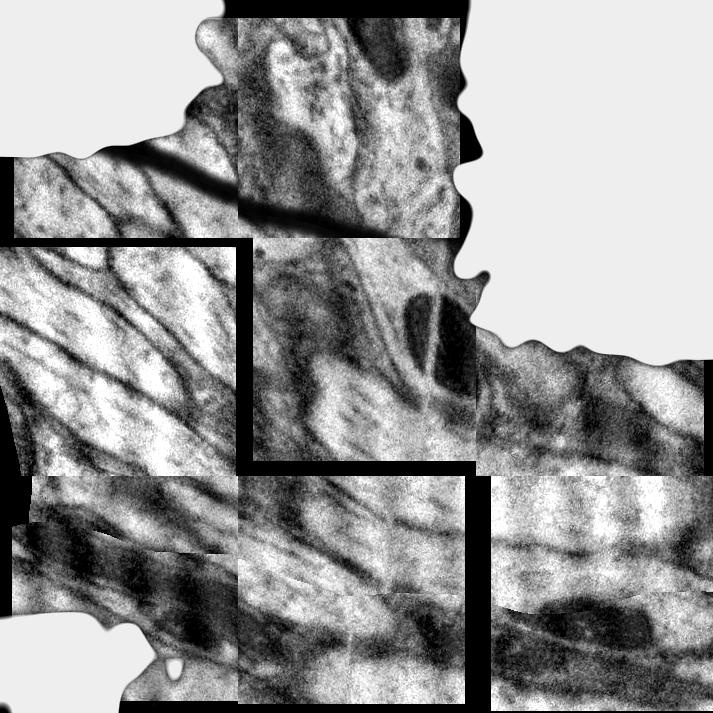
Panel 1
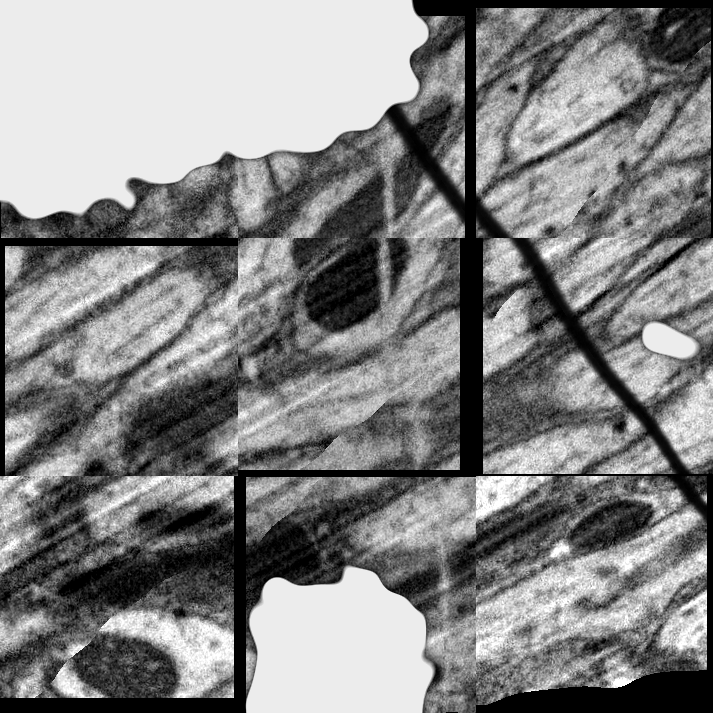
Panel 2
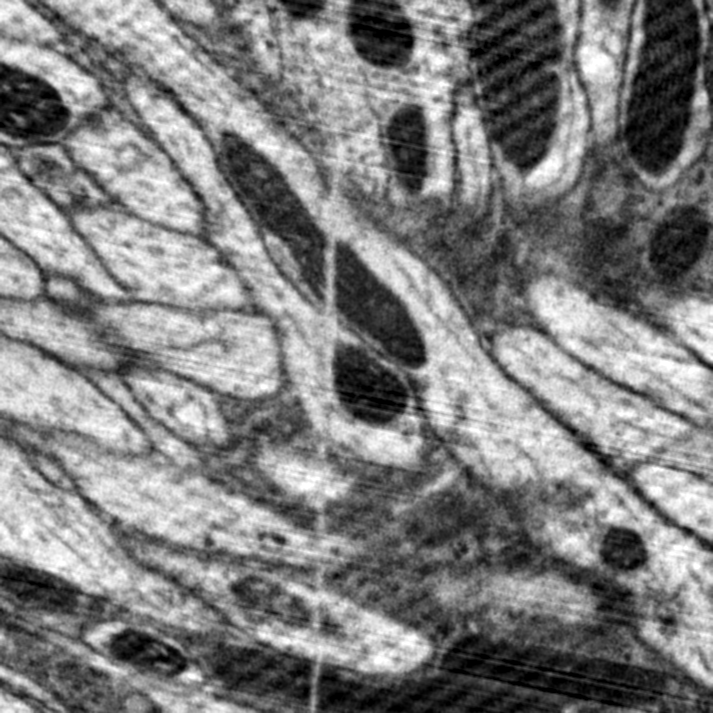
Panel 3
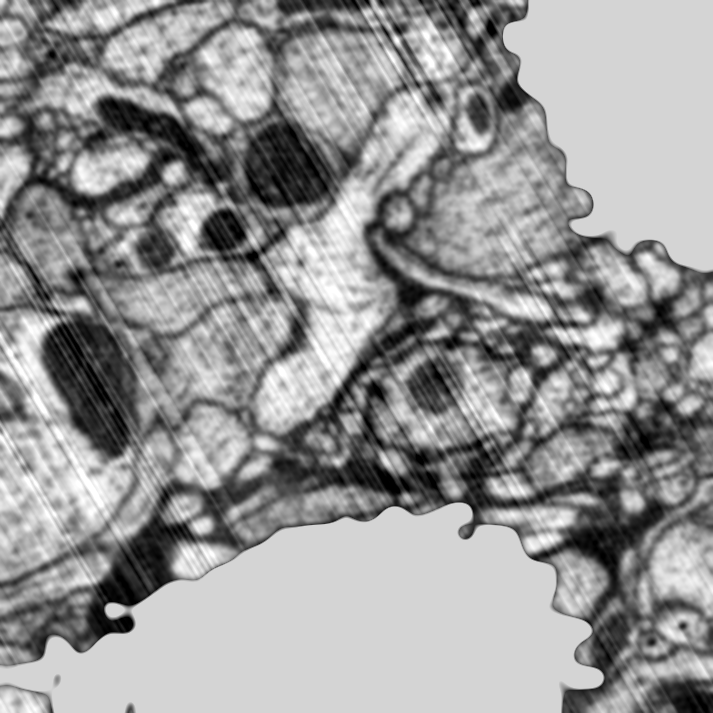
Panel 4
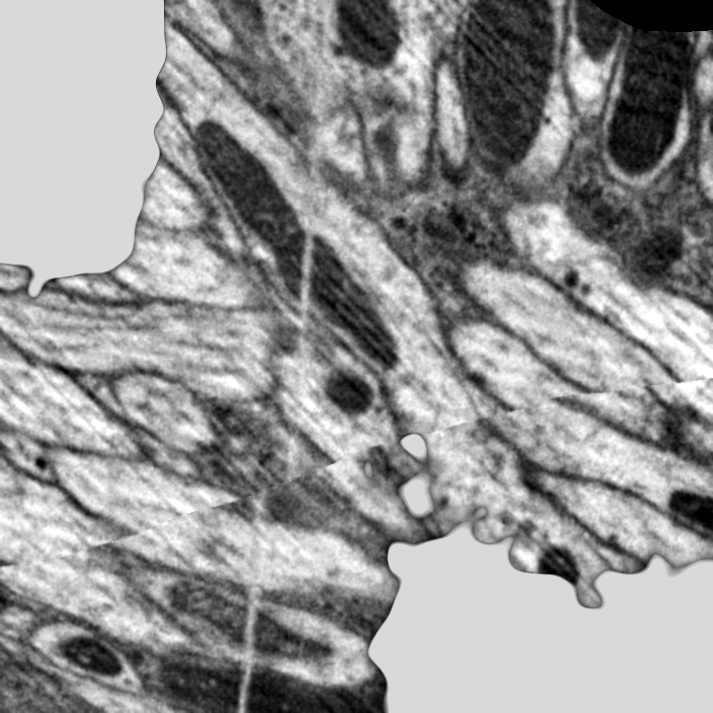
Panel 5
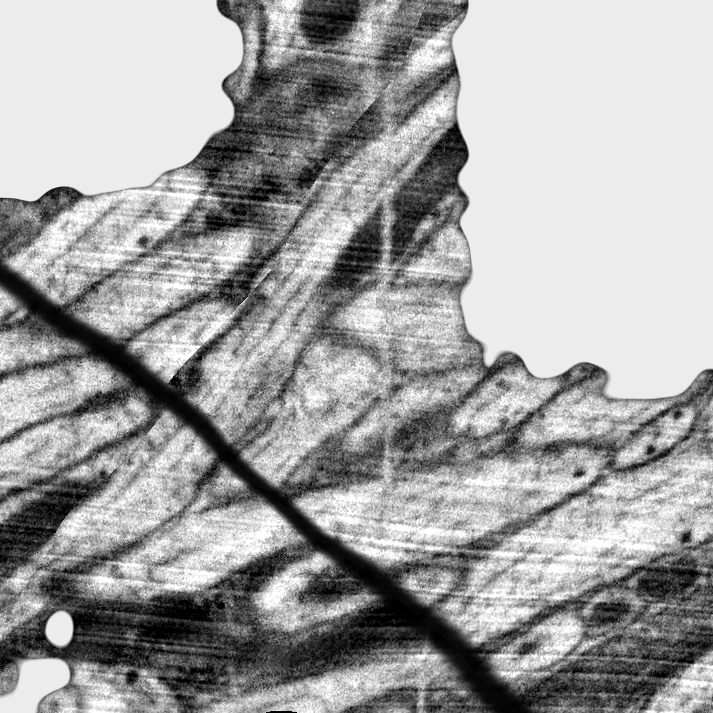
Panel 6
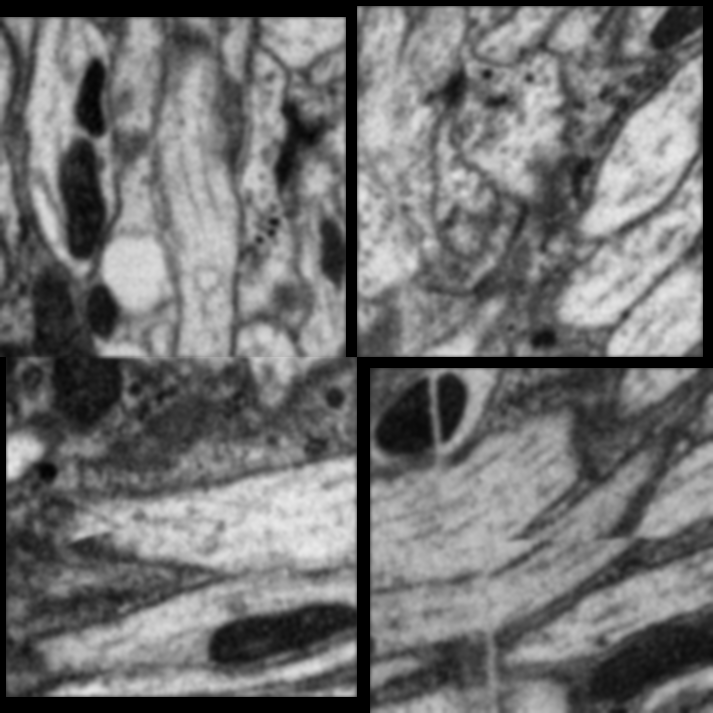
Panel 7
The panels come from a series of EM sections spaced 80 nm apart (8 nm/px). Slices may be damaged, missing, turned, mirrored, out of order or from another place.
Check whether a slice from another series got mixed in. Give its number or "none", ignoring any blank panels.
4

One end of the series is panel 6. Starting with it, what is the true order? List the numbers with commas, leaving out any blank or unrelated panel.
6, 5, 3, 2, 1, 7

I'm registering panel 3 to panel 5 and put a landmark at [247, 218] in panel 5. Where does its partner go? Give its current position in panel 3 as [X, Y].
[269, 221]

